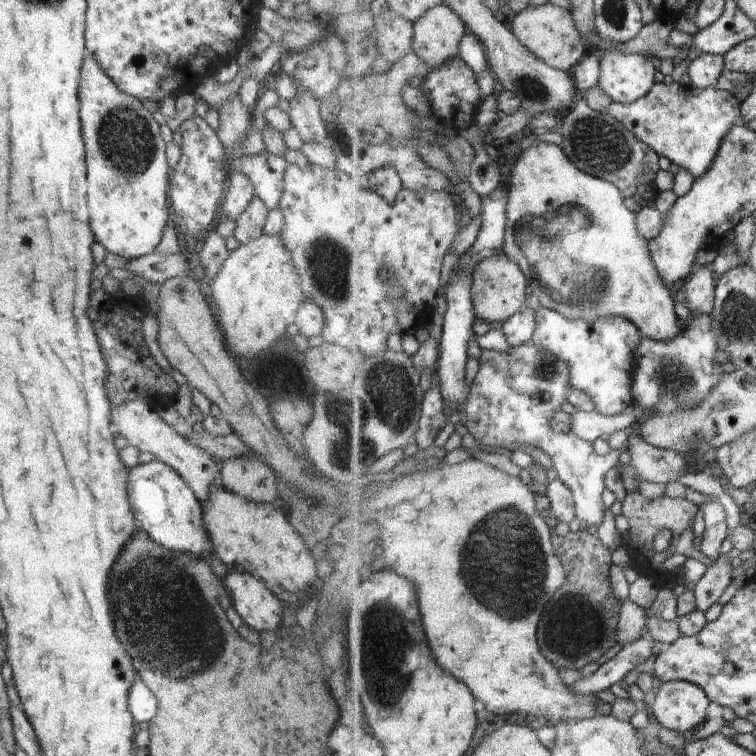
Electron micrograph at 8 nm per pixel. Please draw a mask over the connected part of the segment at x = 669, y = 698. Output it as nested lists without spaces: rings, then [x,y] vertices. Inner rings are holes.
[[[688,681],[663,683],[652,705],[657,720],[670,730],[689,734],[708,720],[711,697],[704,688]]]

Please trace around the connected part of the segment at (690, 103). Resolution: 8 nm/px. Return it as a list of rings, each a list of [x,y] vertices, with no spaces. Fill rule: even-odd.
[[[657,82],[639,101],[624,104],[613,101],[610,113],[660,156],[687,168],[697,179],[707,175],[720,154],[725,136],[741,122],[743,103],[726,89],[697,87],[678,83]]]

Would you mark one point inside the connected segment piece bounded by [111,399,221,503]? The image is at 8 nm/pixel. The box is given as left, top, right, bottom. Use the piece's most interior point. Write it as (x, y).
(138, 421)

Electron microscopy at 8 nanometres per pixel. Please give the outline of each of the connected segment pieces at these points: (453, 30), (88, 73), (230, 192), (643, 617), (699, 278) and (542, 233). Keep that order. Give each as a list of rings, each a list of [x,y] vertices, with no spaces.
[[[446,3],[427,10],[414,24],[413,50],[433,70],[459,55],[462,39],[470,32],[460,15]]]
[[[89,53],[84,57],[80,76],[78,98],[87,168],[85,197],[94,238],[108,252],[118,254],[126,261],[154,253],[162,240],[164,227],[169,223],[168,218],[171,217],[168,215],[170,169],[165,153],[167,144],[160,135],[160,125],[136,97],[121,91],[114,84]]]
[[[241,172],[228,175],[228,185],[222,196],[223,217],[235,220],[246,210],[255,195],[255,188],[248,177]]]
[[[630,599],[624,602],[619,622],[619,644],[626,646],[646,636],[644,628],[648,624],[648,616],[646,609],[637,602]]]
[[[713,265],[698,266],[685,282],[686,299],[694,313],[710,315],[715,309],[719,279]]]
[[[543,141],[527,149],[522,146],[509,184],[505,253],[527,273],[530,295],[536,295],[541,306],[587,321],[621,316],[636,323],[644,336],[671,341],[682,335],[685,327],[677,313],[674,290],[664,284],[651,255],[650,241],[640,234],[638,210],[632,203],[616,184],[578,168],[563,147]]]

